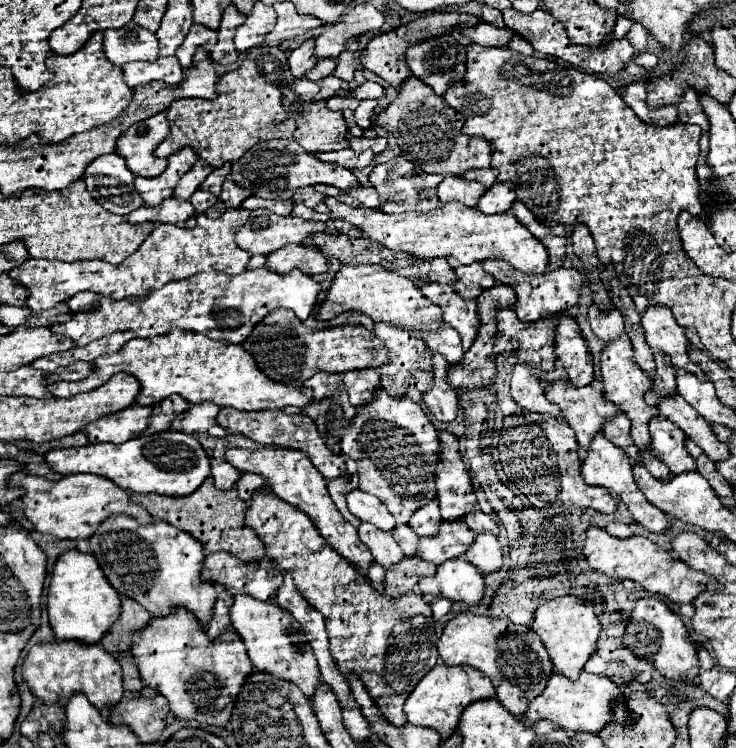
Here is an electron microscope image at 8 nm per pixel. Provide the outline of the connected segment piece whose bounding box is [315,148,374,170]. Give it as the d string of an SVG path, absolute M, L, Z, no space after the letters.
M346 148L346 150L340 150L340 152L319 152L315 156L323 162L334 162L334 164L340 164L340 166L352 170L352 168L368 166L372 162L372 158L374 158L374 152L372 150L354 152L354 150Z

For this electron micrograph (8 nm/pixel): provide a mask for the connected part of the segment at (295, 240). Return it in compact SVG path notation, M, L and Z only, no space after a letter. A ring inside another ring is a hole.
M268 216L268 224L260 228L260 222L248 220L238 232L236 232L236 244L244 248L250 254L264 254L288 246L288 244L300 244L308 236L326 230L324 222L312 222L302 220L294 216Z

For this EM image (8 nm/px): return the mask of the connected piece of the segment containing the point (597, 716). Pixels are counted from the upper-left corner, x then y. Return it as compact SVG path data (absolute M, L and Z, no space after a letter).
M552 672L544 692L528 704L528 712L522 716L522 722L532 726L534 722L546 718L568 732L580 732L580 730L582 732L598 732L612 720L610 700L620 700L620 698L622 698L622 688L606 676L582 672L578 680L568 680L566 676Z

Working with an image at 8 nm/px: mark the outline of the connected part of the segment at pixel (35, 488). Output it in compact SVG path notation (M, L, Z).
M20 470L10 476L8 484L12 484L12 488L24 490L24 496L20 500L24 504L26 518L34 524L34 530L48 532L56 538L90 538L96 532L98 524L110 514L128 514L140 522L152 522L152 516L144 506L130 502L130 492L124 492L112 484L112 480L96 474L70 474L58 482L52 482Z

